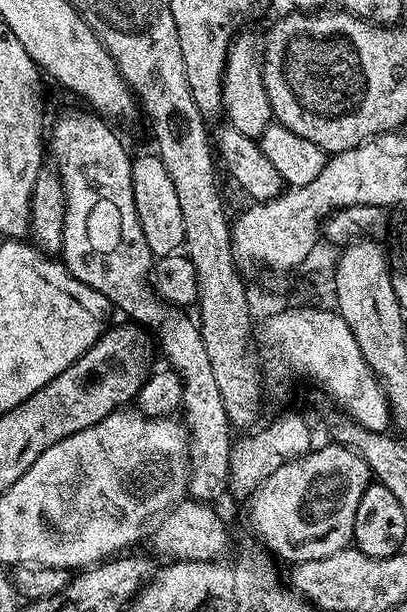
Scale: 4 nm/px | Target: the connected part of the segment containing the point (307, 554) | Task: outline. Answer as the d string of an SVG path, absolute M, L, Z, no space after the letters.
M326 442L323 448L317 448L287 460L280 470L276 470L276 474L268 474L265 482L249 497L250 528L256 535L262 536L266 543L263 544L265 551L279 561L290 560L299 564L316 558L328 558L328 554L336 554L336 550L347 547L353 541L356 506L360 506L364 490L372 483L370 467L364 458L360 458L360 454L342 444Z

